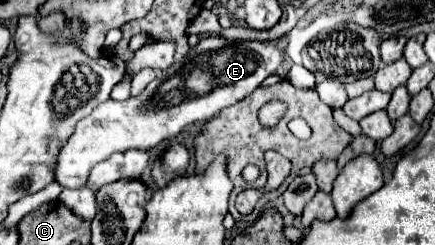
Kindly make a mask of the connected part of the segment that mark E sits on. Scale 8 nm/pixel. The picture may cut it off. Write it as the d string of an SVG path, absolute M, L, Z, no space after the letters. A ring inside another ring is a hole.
M287 35L281 39L275 39L275 41L227 41L223 37L201 39L193 51L193 63L191 63L191 55L187 55L187 57L183 57L181 63L179 61L173 63L167 71L157 71L157 77L147 85L145 93L141 93L139 97L129 97L125 101L105 101L99 107L95 107L91 111L91 115L81 119L75 127L75 133L63 145L63 151L59 151L59 155L57 155L55 181L61 183L63 187L71 187L71 189L83 187L89 177L91 167L95 163L107 159L109 155L113 155L117 151L125 151L125 149L153 149L161 141L167 141L167 139L179 135L189 123L207 121L207 119L215 117L221 109L245 99L261 85L261 81L265 77L273 75L279 69L279 65L283 63L285 53L279 47L279 43L283 43L285 39L287 39Z

